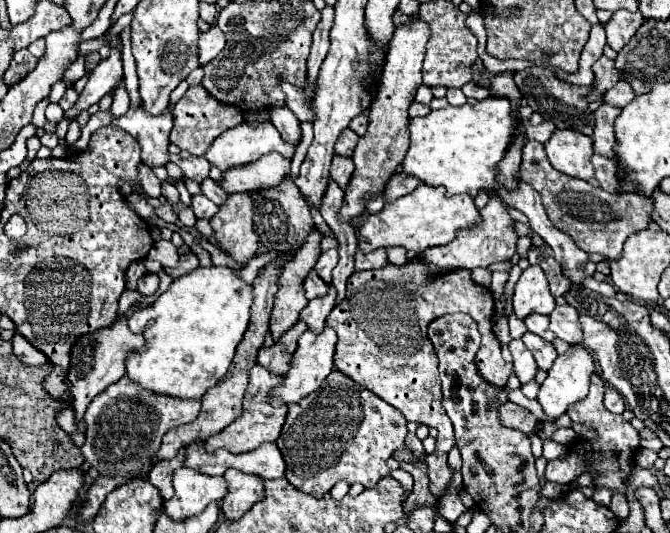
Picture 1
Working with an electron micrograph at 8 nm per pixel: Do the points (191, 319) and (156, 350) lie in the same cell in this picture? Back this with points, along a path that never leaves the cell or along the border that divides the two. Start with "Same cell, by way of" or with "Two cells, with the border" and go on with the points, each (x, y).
Same cell, by way of (173, 337)

